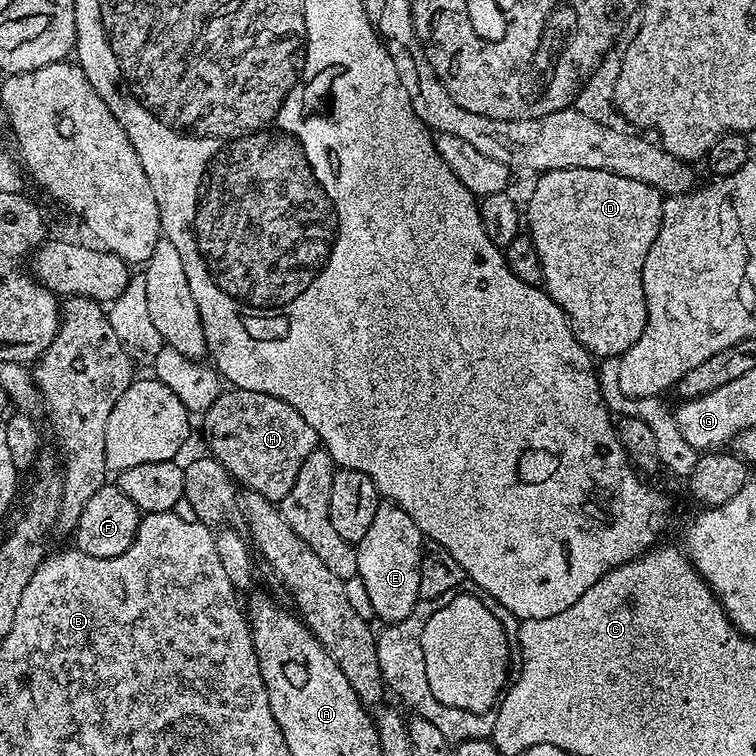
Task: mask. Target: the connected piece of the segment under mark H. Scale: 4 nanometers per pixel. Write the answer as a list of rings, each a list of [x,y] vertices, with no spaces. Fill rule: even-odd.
[[[229,387],[217,398],[208,412],[203,413],[204,428],[208,431],[208,444],[211,455],[229,472],[235,481],[238,481],[250,492],[262,494],[267,500],[278,502],[290,494],[290,486],[294,486],[294,478],[298,478],[298,469],[302,462],[310,458],[310,454],[318,441],[314,434],[314,426],[294,410],[282,398],[274,398],[270,394],[258,394],[254,390],[242,390]]]

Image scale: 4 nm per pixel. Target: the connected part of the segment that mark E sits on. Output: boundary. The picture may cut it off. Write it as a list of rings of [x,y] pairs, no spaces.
[[[381,502],[366,538],[355,545],[358,554],[356,575],[366,582],[366,594],[370,594],[370,604],[374,606],[374,617],[385,625],[402,622],[406,614],[414,610],[420,601],[418,578],[420,577],[420,555],[424,553],[426,538],[414,526],[414,518],[406,514],[398,505]]]

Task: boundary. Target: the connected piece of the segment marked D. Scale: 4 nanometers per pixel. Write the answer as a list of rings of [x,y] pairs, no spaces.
[[[549,170],[535,180],[528,208],[526,204],[526,232],[538,246],[538,258],[542,258],[542,287],[564,311],[576,341],[587,352],[596,358],[621,357],[642,338],[646,326],[642,266],[660,229],[665,197],[646,182],[634,182],[634,178],[622,178],[606,170]]]

